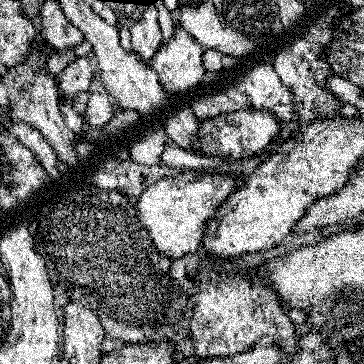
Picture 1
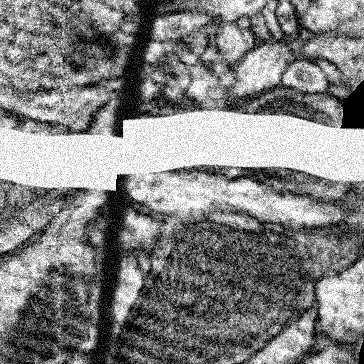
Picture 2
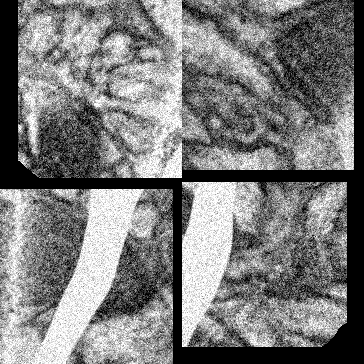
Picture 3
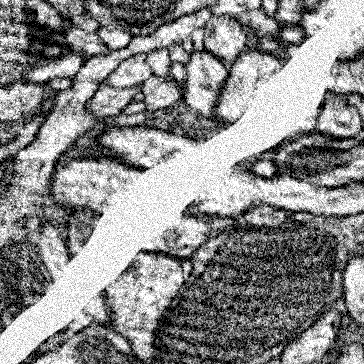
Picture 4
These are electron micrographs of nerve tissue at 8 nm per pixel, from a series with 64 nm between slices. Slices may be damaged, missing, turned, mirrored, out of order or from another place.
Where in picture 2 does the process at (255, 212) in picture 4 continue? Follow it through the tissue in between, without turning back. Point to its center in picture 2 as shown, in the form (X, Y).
(244, 225)

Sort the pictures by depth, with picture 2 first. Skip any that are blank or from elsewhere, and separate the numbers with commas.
2, 4, 3, 1

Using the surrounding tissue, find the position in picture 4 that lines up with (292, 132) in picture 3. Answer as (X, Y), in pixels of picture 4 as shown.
(243, 192)

